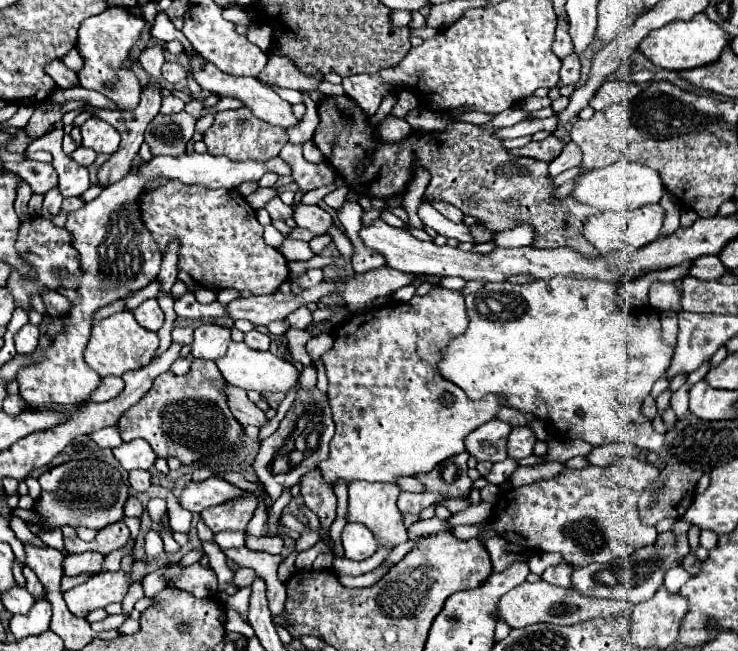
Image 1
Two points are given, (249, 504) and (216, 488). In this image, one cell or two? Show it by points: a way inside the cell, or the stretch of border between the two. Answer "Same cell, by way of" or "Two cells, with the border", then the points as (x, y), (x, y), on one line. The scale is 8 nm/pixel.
Two cells, with the border (198, 516), (208, 507), (222, 505), (222, 503), (227, 503), (234, 499), (246, 498), (251, 493)

